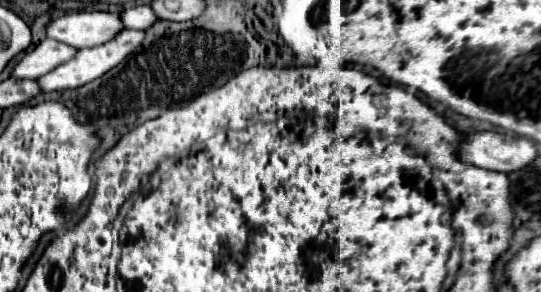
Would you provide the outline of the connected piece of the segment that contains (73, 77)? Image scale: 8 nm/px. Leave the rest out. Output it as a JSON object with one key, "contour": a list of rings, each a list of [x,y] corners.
{"contour":[[[122,29],[120,33],[116,33],[110,41],[102,43],[102,45],[96,45],[96,47],[86,47],[86,49],[78,49],[78,53],[58,65],[56,69],[52,69],[50,73],[38,77],[38,85],[44,93],[50,93],[50,91],[60,91],[60,89],[70,89],[70,87],[82,87],[90,81],[94,81],[96,77],[100,77],[102,73],[110,71],[114,65],[118,65],[118,61],[122,61],[122,57],[126,57],[126,53],[132,53],[140,43],[142,43],[142,33],[144,31],[128,31],[128,29]]]}

